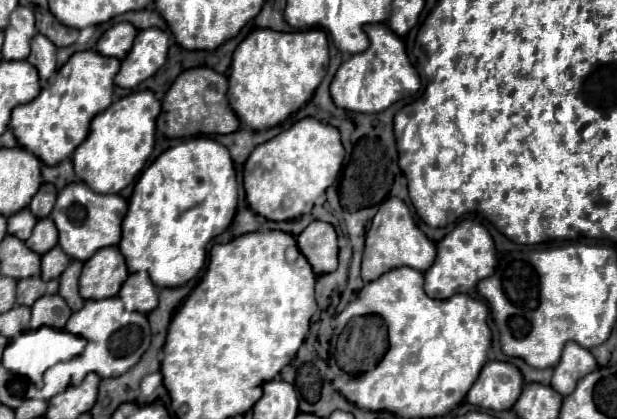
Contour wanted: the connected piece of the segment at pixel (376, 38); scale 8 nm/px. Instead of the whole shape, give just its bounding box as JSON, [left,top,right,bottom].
[331,24,421,114]

